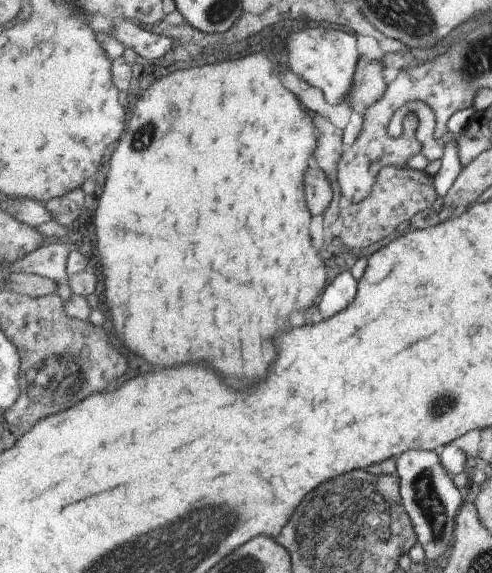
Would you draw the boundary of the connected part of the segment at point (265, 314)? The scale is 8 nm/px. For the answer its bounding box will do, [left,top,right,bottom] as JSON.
[91,49,329,386]

